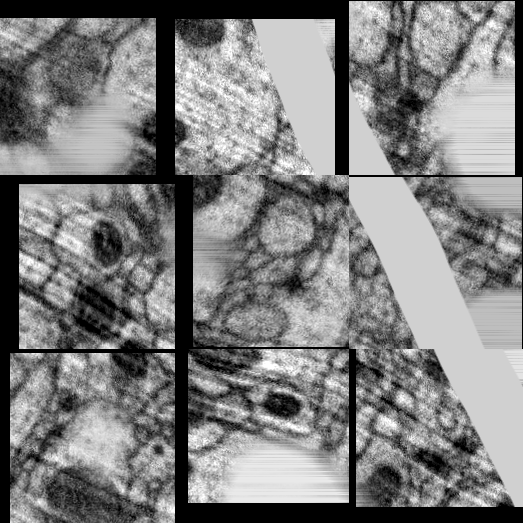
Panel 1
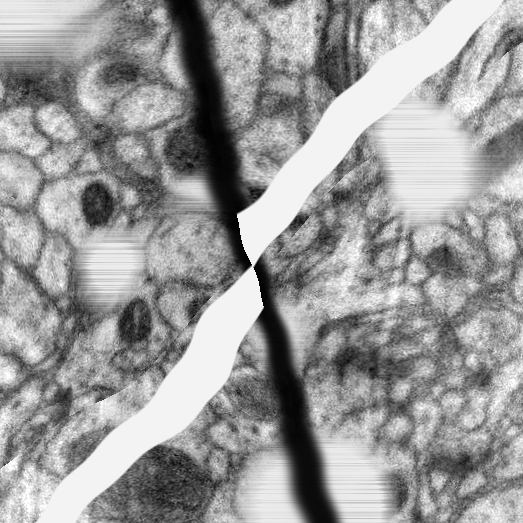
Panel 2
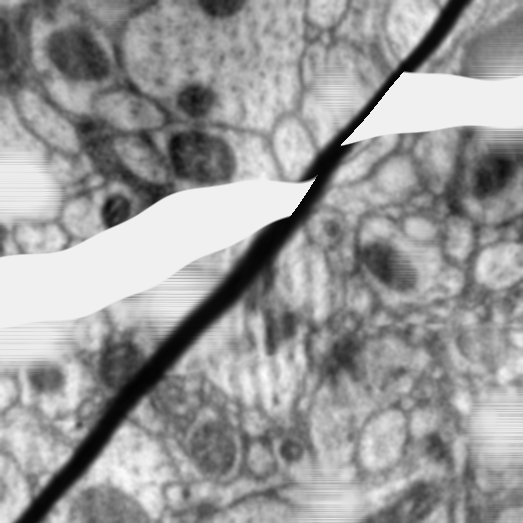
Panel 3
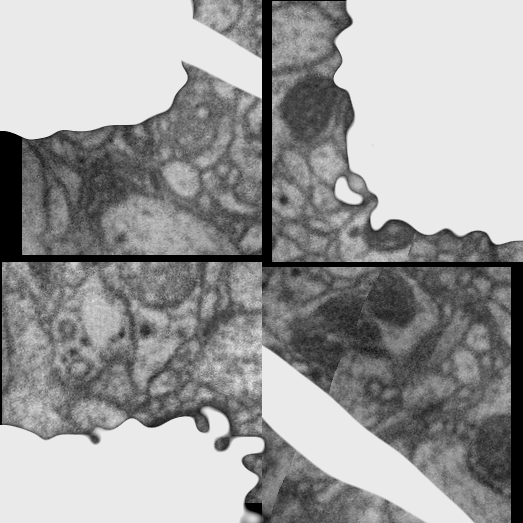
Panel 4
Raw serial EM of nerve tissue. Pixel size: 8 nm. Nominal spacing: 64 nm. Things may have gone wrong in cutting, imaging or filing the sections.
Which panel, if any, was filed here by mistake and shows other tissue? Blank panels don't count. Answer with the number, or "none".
4

